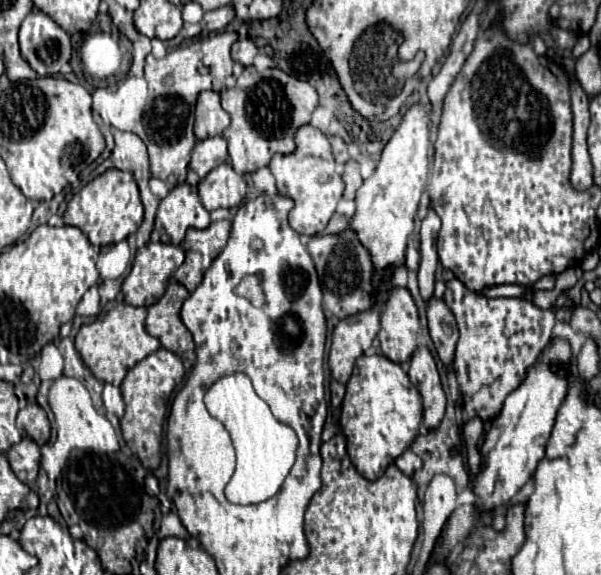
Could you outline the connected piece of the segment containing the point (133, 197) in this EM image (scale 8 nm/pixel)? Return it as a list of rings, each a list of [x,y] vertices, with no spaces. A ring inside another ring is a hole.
[[[108,169],[102,175],[98,175],[96,179],[92,179],[78,195],[74,195],[70,199],[64,216],[56,214],[50,218],[47,224],[43,225],[62,227],[65,224],[78,227],[80,231],[84,231],[88,235],[88,239],[94,247],[104,247],[104,245],[118,243],[118,241],[126,239],[128,235],[132,235],[140,227],[142,215],[144,215],[144,211],[142,211],[138,187],[136,187],[132,173],[120,171],[120,169]]]

